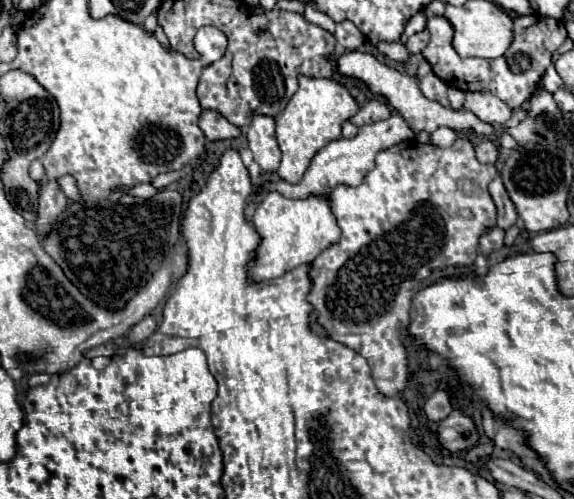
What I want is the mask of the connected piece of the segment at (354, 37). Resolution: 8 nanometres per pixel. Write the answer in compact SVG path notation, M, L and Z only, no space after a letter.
M344 20L344 22L336 24L336 32L334 34L336 34L338 46L344 48L344 50L358 50L364 44L362 32L350 20Z

